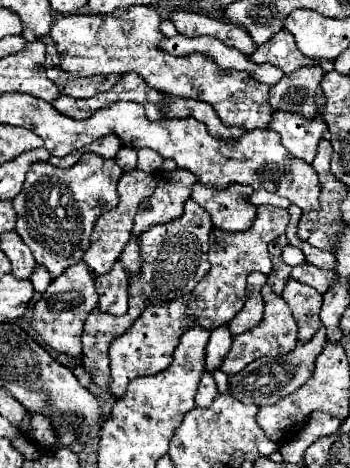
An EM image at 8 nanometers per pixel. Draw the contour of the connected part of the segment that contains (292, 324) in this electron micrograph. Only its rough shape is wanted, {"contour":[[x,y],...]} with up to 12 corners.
{"contour":[[262,287],[264,319],[238,335],[222,371],[234,375],[260,357],[298,343],[286,301]]}

